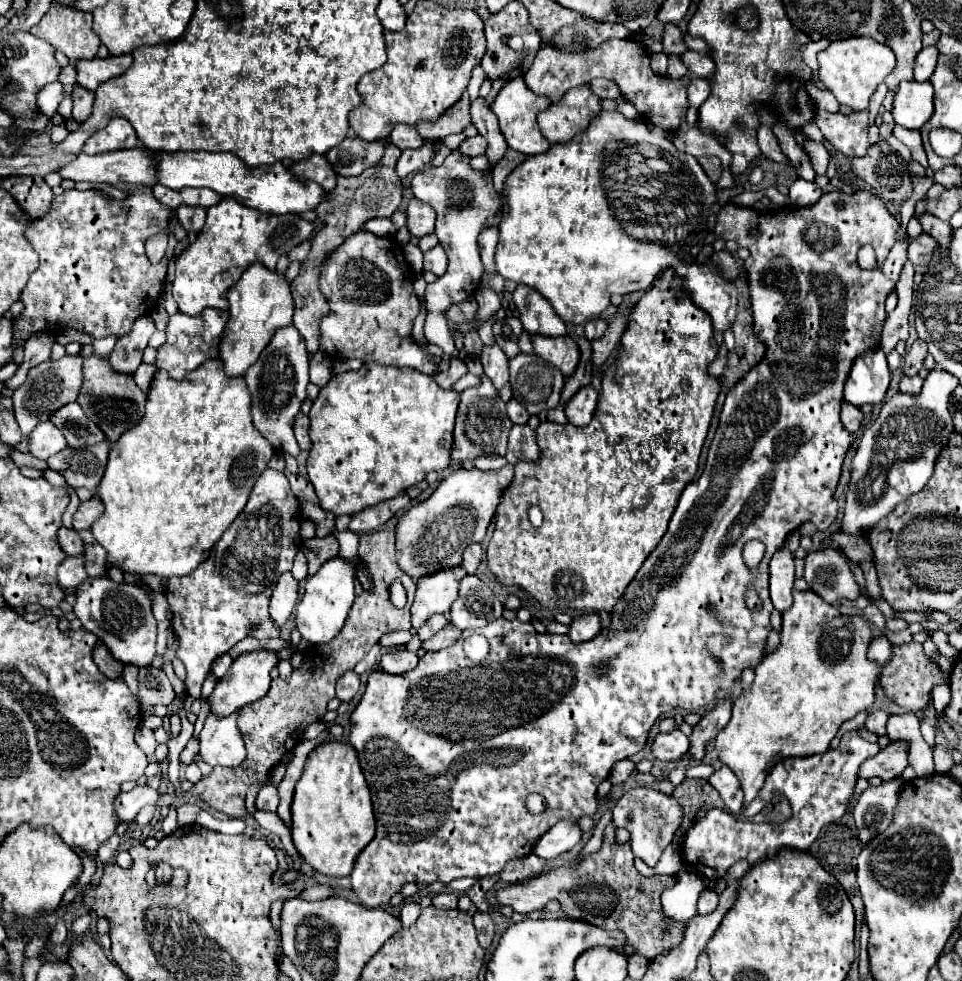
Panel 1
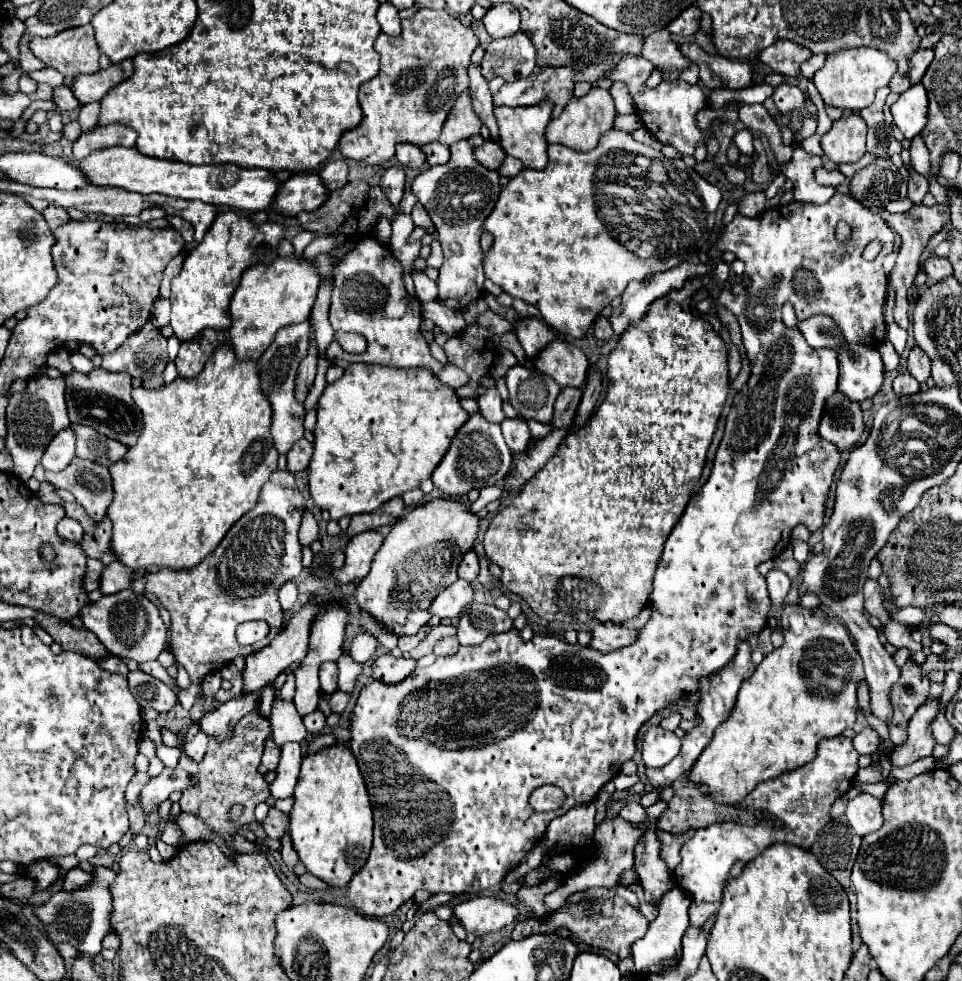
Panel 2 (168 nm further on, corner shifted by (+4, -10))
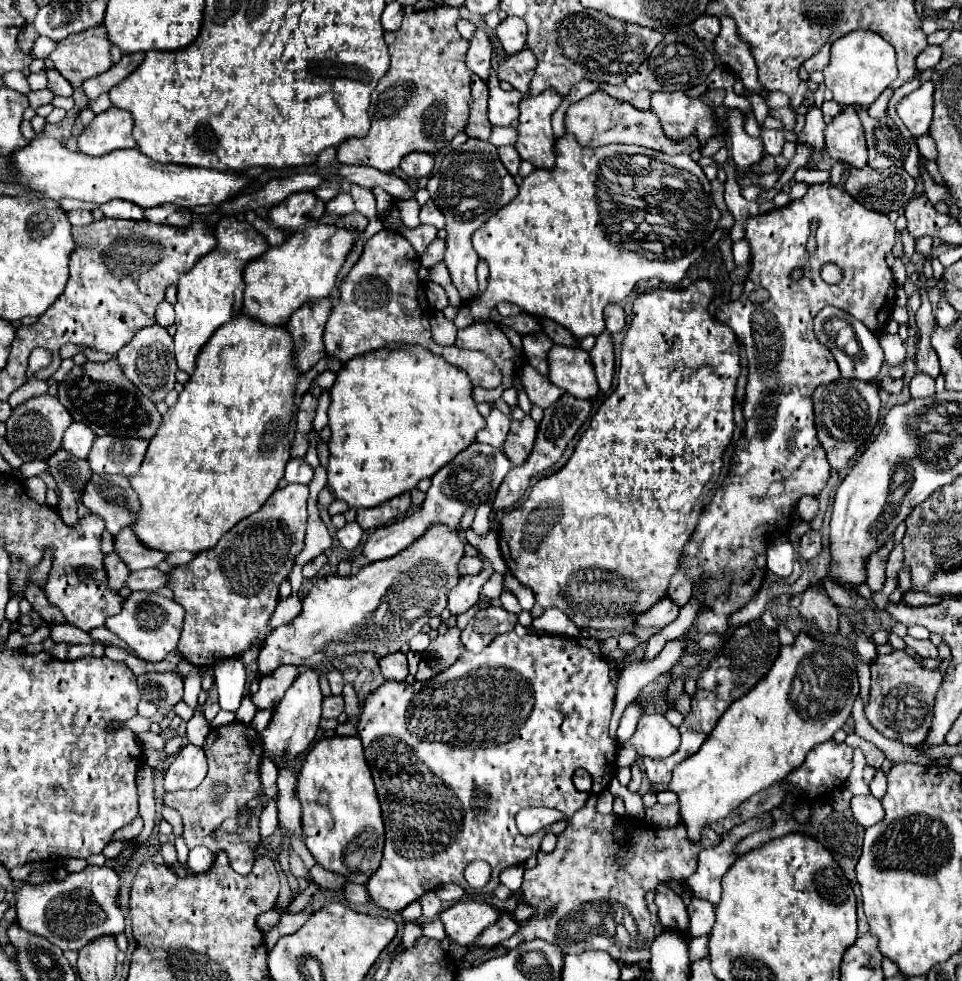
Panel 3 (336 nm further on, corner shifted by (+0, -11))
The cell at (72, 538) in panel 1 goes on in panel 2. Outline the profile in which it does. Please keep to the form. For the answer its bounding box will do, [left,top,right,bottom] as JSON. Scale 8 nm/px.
[58,518,84,542]

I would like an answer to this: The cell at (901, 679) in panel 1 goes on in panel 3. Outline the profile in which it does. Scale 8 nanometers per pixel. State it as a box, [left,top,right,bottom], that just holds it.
[864,651,944,747]

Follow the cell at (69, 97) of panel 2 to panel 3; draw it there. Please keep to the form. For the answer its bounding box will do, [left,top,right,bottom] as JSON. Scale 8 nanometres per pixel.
[46,69,74,97]

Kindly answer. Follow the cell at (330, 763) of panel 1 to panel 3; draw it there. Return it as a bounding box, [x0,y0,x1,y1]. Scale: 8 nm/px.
[296,737,384,883]

